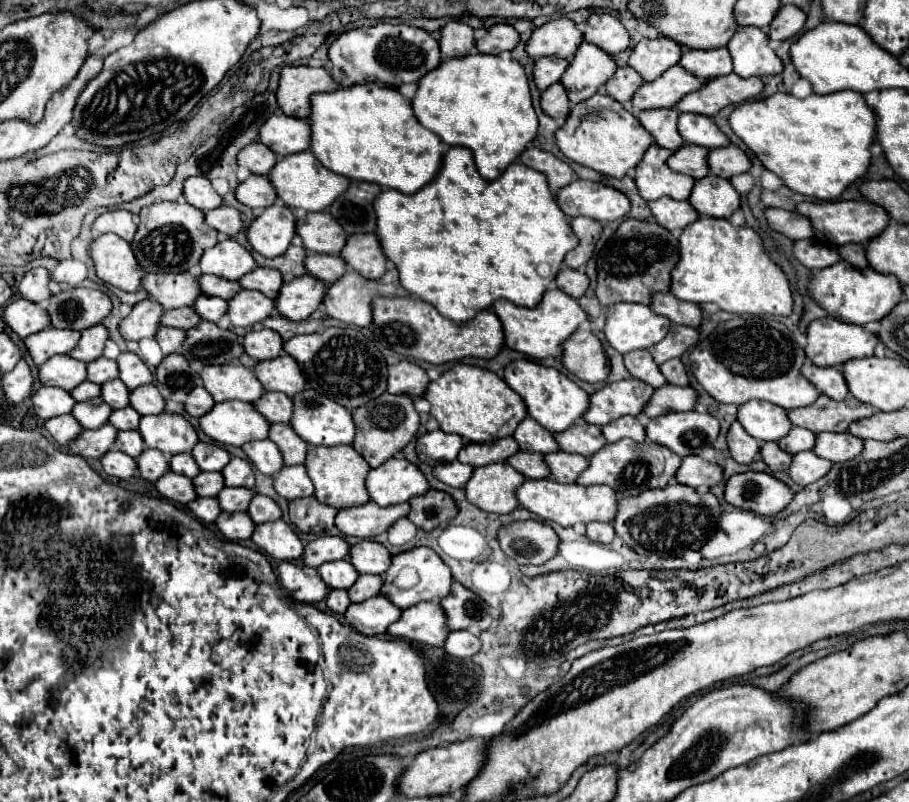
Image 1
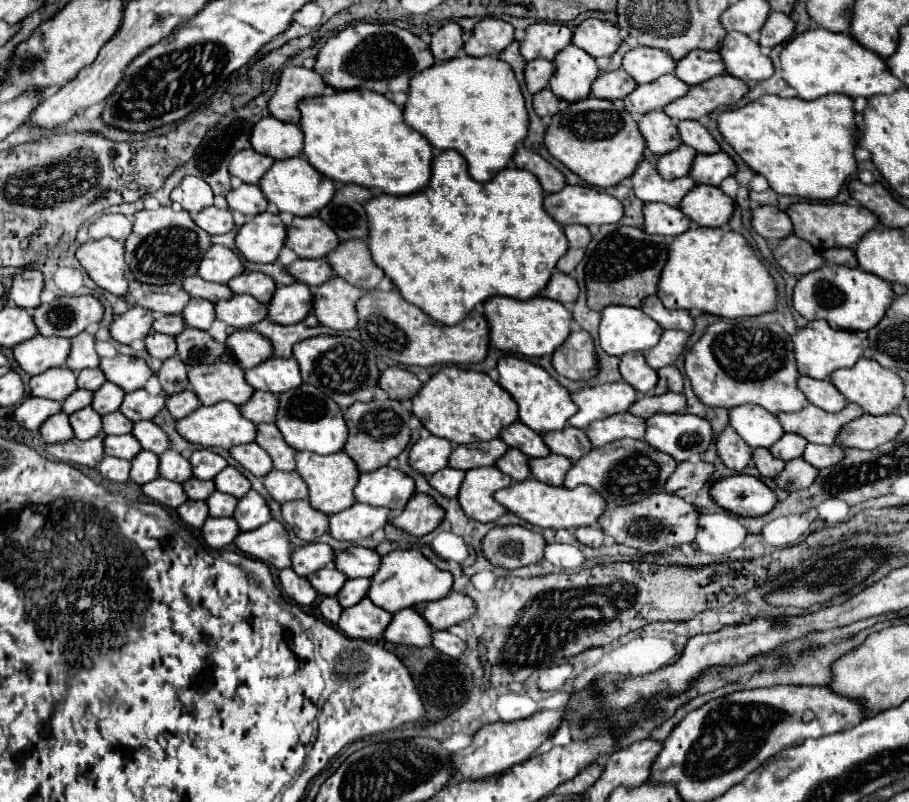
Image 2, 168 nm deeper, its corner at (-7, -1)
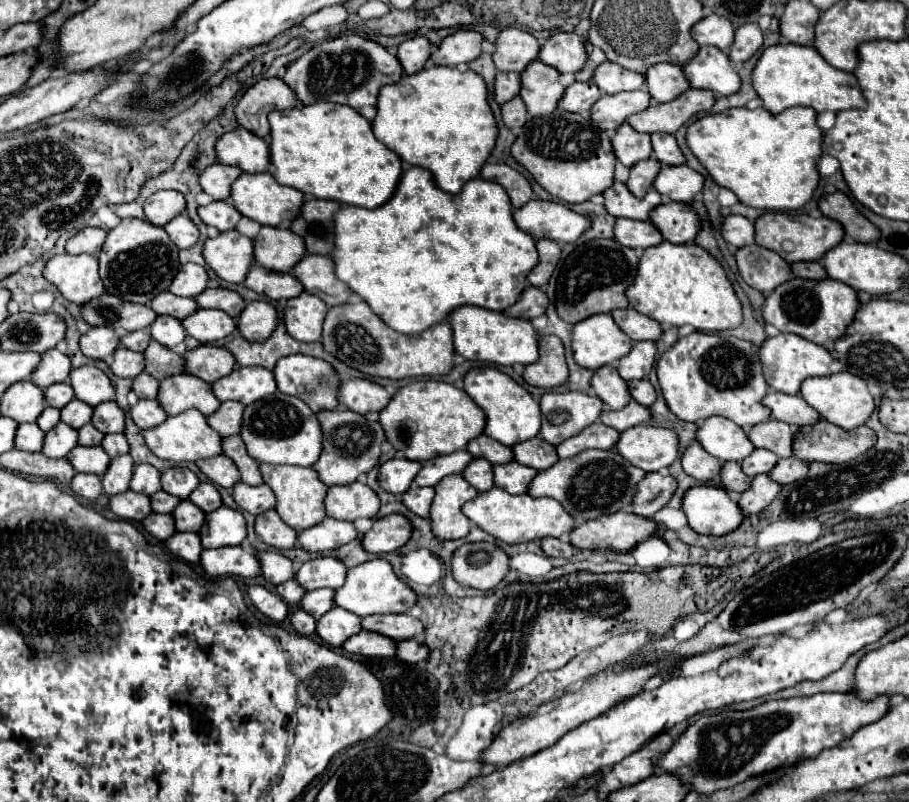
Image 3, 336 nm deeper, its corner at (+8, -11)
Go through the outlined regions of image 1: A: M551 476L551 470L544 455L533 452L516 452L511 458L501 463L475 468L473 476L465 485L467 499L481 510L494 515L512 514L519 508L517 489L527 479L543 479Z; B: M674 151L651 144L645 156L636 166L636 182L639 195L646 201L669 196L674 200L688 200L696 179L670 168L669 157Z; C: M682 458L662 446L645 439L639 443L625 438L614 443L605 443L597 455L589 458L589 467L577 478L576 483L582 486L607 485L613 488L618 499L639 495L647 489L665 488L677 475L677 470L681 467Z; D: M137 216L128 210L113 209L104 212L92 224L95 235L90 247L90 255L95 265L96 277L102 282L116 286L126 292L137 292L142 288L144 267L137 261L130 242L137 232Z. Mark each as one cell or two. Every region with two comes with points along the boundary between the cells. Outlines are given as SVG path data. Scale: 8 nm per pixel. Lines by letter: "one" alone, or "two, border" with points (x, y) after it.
A: two, border (506, 460), (517, 470), (528, 478)
B: one
C: one
D: two, border (95, 236), (112, 232), (129, 243)

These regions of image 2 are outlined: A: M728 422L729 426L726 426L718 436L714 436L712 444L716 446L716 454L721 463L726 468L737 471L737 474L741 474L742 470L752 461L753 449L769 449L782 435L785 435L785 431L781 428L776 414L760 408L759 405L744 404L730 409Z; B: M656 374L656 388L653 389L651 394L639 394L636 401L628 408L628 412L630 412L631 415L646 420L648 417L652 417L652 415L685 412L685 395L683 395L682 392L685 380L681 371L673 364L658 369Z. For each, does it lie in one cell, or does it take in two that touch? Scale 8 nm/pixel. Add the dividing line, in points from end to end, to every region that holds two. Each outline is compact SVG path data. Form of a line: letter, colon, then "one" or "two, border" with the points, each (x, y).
A: two, border (729, 426), (741, 438), (751, 450)
B: two, border (652, 393), (663, 394), (669, 391), (682, 393)

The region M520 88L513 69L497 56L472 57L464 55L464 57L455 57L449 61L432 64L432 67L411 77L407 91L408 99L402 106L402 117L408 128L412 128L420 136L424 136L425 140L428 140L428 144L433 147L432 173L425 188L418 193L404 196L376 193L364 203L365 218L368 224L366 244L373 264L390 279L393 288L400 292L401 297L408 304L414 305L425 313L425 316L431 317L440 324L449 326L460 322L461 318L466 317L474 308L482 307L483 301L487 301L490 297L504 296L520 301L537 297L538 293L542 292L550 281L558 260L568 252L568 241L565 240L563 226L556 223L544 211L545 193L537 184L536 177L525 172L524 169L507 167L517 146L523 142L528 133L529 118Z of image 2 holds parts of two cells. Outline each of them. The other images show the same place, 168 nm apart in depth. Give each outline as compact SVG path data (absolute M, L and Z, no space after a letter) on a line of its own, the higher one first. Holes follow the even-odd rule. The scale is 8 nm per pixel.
M497 56L455 57L449 61L432 64L432 67L411 77L407 91L408 99L402 106L402 117L404 124L424 136L434 151L453 150L460 153L465 159L471 179L478 183L486 183L498 171L507 167L517 146L528 133L529 118L520 88L513 69Z
M434 151L432 173L421 191L404 196L376 193L365 201L369 256L408 304L440 324L460 322L490 297L527 301L545 289L556 263L568 252L563 226L544 211L544 196L536 177L524 169L505 167L490 181L478 183L469 176L460 153Z

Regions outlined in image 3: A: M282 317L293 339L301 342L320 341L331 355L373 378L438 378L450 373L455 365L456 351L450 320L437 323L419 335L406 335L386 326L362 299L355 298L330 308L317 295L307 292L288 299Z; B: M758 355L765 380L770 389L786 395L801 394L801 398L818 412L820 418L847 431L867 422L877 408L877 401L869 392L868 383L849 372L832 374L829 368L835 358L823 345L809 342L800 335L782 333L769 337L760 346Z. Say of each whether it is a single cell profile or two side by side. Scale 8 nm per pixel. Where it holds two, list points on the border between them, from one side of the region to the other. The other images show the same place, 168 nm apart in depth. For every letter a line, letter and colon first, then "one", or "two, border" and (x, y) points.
A: two, border (329, 307), (322, 323), (321, 341)
B: two, border (832, 374), (809, 376), (800, 385), (800, 393)

